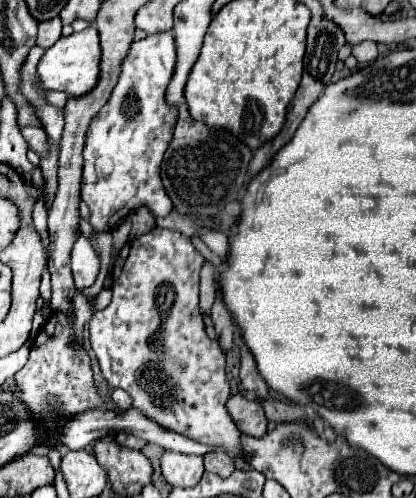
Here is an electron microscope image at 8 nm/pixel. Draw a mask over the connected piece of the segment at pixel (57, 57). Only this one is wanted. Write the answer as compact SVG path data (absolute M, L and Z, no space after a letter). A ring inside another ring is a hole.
M91 26L83 32L75 32L71 36L61 36L37 64L37 76L41 82L43 92L65 92L71 98L81 98L89 94L99 82L99 62L101 62L101 48L99 48L99 32Z

